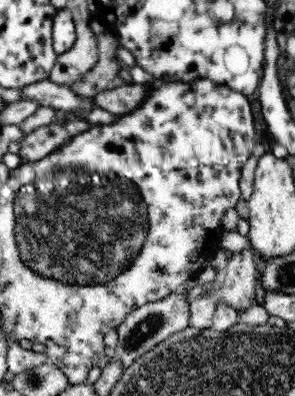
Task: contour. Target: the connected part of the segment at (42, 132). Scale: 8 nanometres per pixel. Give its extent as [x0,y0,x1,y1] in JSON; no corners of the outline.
[18,122,70,163]

